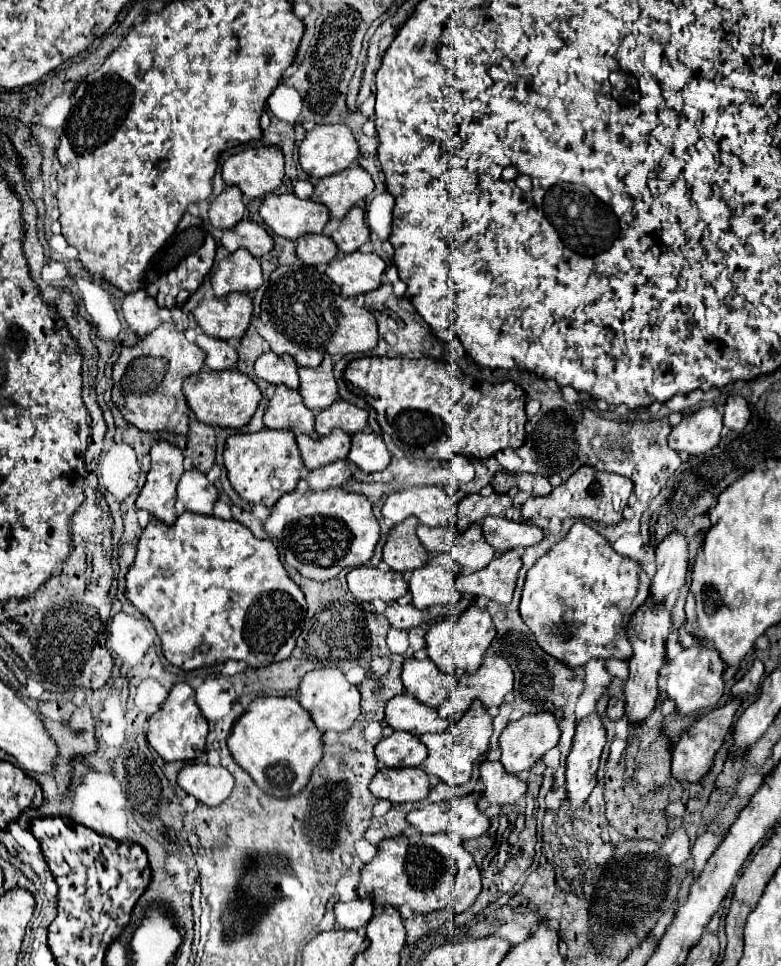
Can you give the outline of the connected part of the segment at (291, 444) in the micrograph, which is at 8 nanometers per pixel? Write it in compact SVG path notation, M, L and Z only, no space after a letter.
M263 429L257 433L237 433L225 443L225 467L233 489L249 503L263 503L273 507L277 499L295 489L301 479L303 461L295 443L295 435L289 429Z

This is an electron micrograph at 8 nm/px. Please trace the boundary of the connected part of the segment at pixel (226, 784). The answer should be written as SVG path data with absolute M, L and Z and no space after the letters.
M187 763L179 771L177 783L185 793L211 807L223 803L233 791L233 775L221 765L211 767L207 763Z

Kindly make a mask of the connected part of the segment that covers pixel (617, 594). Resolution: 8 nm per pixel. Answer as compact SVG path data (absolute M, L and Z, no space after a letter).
M579 521L563 541L559 541L527 571L519 611L525 625L533 631L539 647L569 667L585 665L589 659L629 659L633 649L625 627L631 615L647 601L649 585L651 579L637 561L619 555L603 535Z

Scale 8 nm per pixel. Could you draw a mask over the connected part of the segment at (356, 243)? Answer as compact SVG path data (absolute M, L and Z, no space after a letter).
M353 207L339 223L337 231L333 231L331 239L343 253L357 251L365 241L369 241L369 227L365 223L365 211L361 207Z

